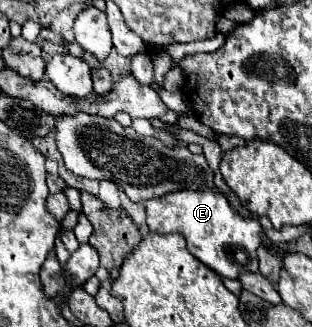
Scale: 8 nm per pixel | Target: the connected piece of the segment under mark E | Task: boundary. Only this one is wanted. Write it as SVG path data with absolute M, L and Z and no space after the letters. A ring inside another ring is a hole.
M212 188L168 192L164 196L146 200L144 206L146 224L150 230L158 234L182 234L194 258L198 258L218 276L236 278L240 272L258 272L256 248L262 244L262 224L258 218L242 218L230 208L226 198L216 194Z

